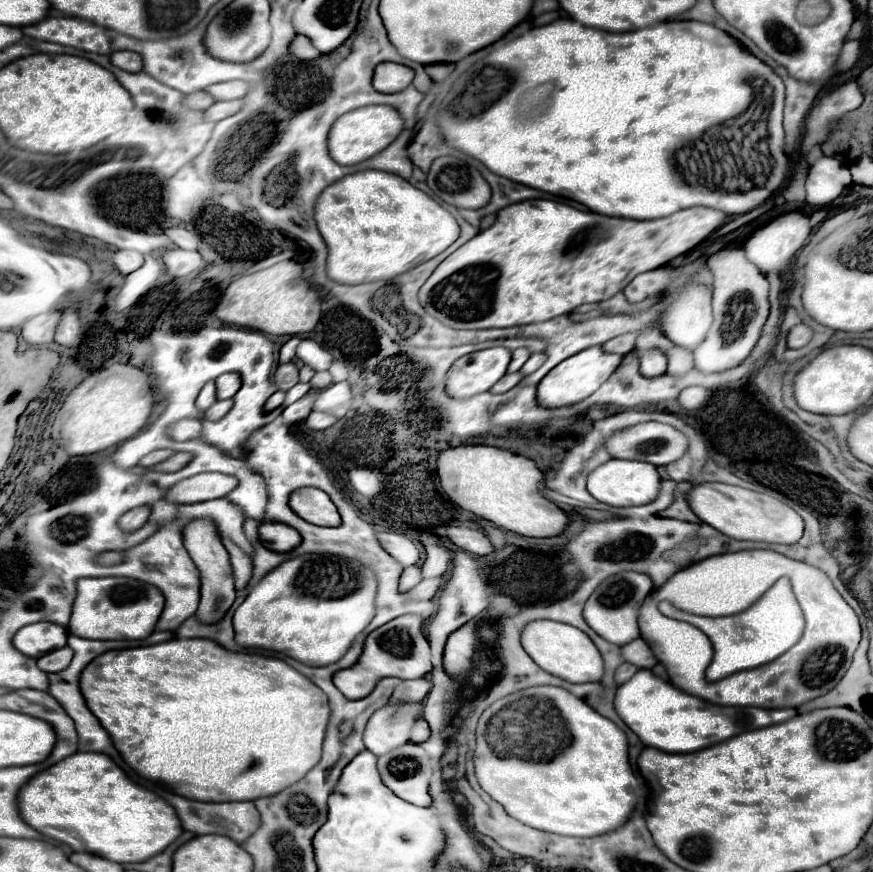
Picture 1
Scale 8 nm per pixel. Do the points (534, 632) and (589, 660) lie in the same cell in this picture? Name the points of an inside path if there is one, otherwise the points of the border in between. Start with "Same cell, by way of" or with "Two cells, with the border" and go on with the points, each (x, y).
Same cell, by way of (554, 642)

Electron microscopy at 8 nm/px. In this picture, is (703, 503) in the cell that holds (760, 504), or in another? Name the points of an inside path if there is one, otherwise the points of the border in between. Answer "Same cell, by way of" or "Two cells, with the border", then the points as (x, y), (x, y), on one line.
Same cell, by way of (715, 504)

